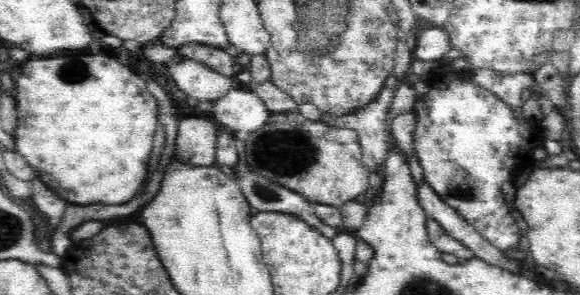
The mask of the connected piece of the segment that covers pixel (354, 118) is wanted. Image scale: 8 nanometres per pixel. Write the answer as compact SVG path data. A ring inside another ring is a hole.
M388 80L373 102L335 120L335 127L357 132L364 166L369 173L384 168L390 134L389 109L399 86L399 81Z

